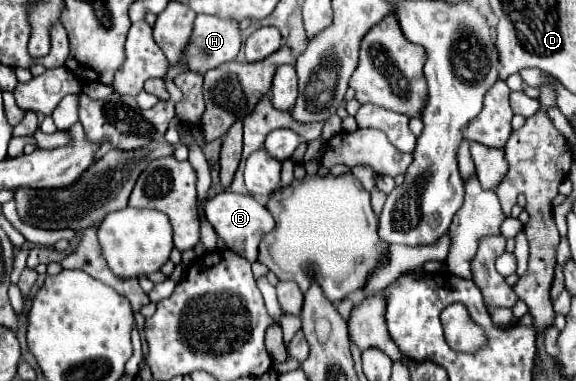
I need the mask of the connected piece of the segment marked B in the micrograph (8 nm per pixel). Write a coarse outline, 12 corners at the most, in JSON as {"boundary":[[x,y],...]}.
{"boundary":[[233,191],[207,199],[217,235],[251,263],[275,227],[269,209]]}

